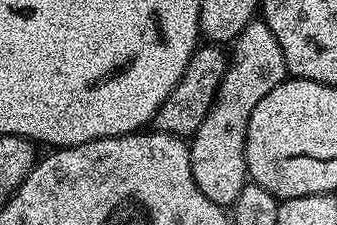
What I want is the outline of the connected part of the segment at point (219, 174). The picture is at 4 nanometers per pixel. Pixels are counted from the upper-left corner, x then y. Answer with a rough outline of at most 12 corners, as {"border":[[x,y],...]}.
{"border":[[268,23],[232,42],[189,138],[192,179],[223,207],[248,183],[256,103],[288,74]]}

